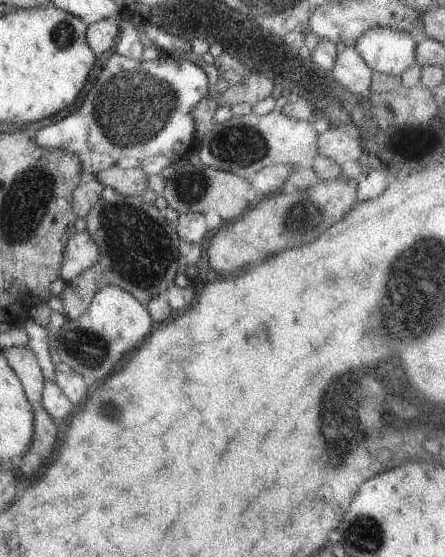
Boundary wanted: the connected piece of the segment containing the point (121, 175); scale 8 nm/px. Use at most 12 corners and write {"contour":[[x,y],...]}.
{"contour":[[116,164],[94,176],[103,187],[141,196],[147,177],[140,168]]}

